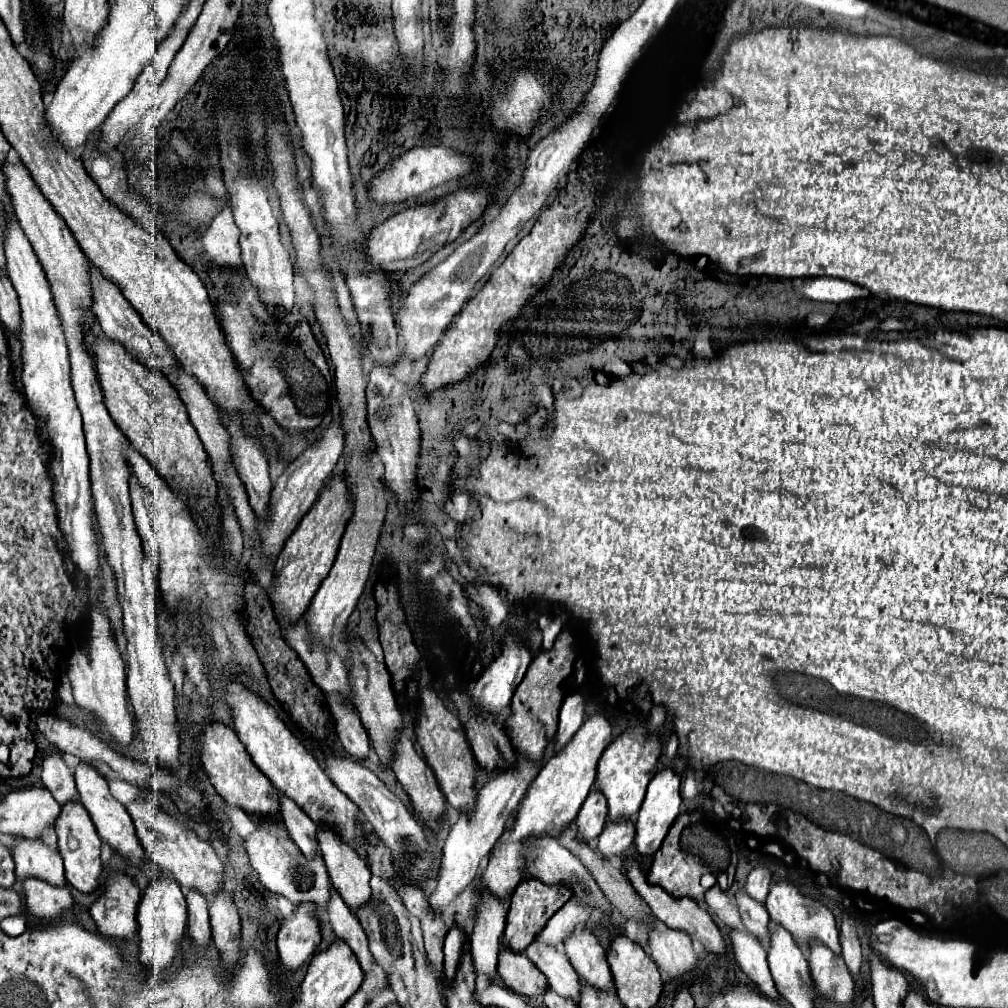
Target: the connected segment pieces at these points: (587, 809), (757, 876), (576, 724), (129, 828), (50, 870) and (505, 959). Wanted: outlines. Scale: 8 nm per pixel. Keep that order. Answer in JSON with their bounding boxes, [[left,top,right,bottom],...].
[[576,789,608,841],[744,867,772,903],[554,693,586,751],[74,763,144,863],[12,839,66,887],[498,947,548,997]]

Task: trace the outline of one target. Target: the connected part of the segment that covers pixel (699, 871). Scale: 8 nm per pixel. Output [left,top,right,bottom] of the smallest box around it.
[648,811,708,901]

